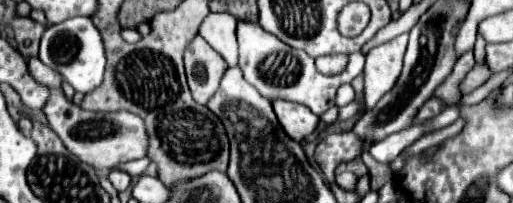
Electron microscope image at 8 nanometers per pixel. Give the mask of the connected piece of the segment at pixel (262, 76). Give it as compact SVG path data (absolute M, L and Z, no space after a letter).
M238 22L236 28L238 44L240 44L240 70L244 72L244 78L268 100L290 100L308 106L316 116L322 116L328 108L332 108L336 102L336 90L340 84L352 82L364 68L364 54L354 52L350 54L350 62L342 74L326 76L320 74L314 66L314 60L304 52L290 48L280 38L266 32L260 24L254 22Z

